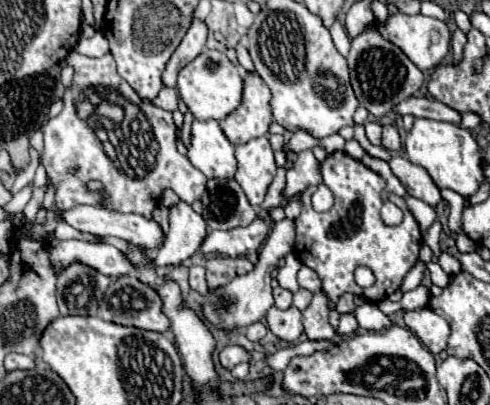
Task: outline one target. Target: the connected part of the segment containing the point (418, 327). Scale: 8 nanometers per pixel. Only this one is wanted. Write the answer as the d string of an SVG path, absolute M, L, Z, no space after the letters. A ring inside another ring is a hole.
M432 309L422 311L404 311L406 327L434 353L438 355L442 349L446 349L446 341L450 335L448 323L436 315Z

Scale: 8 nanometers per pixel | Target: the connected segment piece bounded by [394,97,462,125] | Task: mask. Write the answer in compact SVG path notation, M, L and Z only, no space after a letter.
M410 97L402 103L398 103L394 107L394 111L400 115L412 113L414 117L426 117L426 119L446 121L446 123L454 123L454 125L460 125L460 121L462 121L462 115L458 111L454 111L452 107L448 107L436 99L426 99L426 97Z

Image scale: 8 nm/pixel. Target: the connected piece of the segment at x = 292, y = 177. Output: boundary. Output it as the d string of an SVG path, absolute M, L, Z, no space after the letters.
M302 151L298 159L294 161L294 167L286 173L286 187L282 191L282 207L288 205L288 201L302 193L306 187L320 183L320 163L312 155L312 151Z

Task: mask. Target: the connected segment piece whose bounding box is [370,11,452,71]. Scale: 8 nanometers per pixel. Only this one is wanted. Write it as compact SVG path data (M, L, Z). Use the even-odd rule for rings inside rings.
M400 11L392 13L388 17L388 21L384 23L376 23L374 27L370 29L376 29L380 31L380 35L384 39L390 39L390 43L394 43L396 47L400 47L406 57L420 69L420 71L428 71L428 69L434 69L436 65L442 63L442 59L446 57L448 49L450 49L450 29L444 21L440 19L434 19L434 17L424 17L424 15L404 15Z

